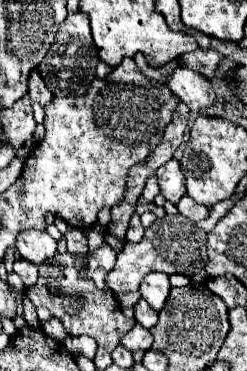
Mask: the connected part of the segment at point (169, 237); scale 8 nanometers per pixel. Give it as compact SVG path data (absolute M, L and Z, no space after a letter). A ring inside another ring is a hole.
M165 215L163 219L157 219L149 229L145 229L145 235L139 243L125 241L123 249L117 253L115 267L107 273L105 285L113 293L129 293L137 291L141 279L149 271L161 271L161 273L183 273L193 275L205 267L207 261L207 249L205 249L205 237L207 233L195 223L183 215Z

